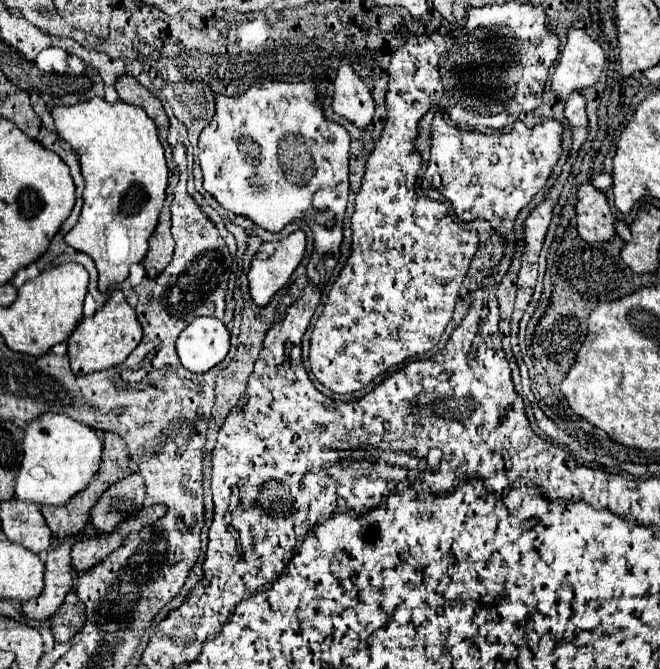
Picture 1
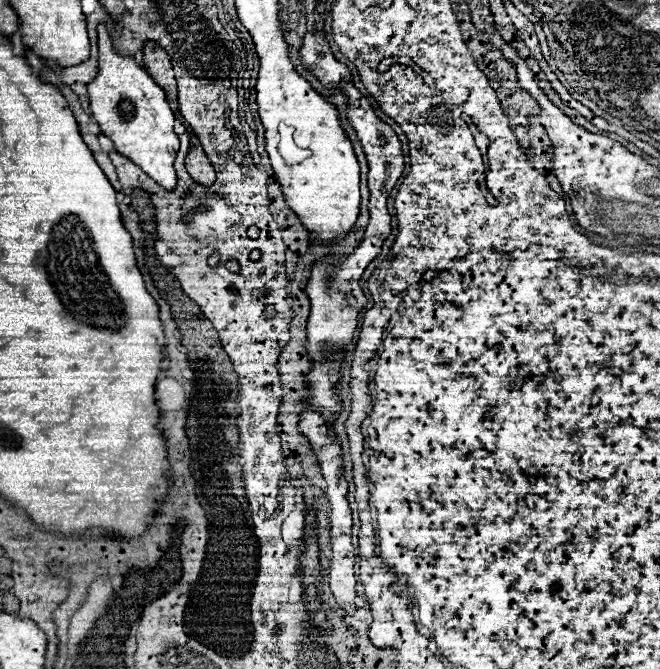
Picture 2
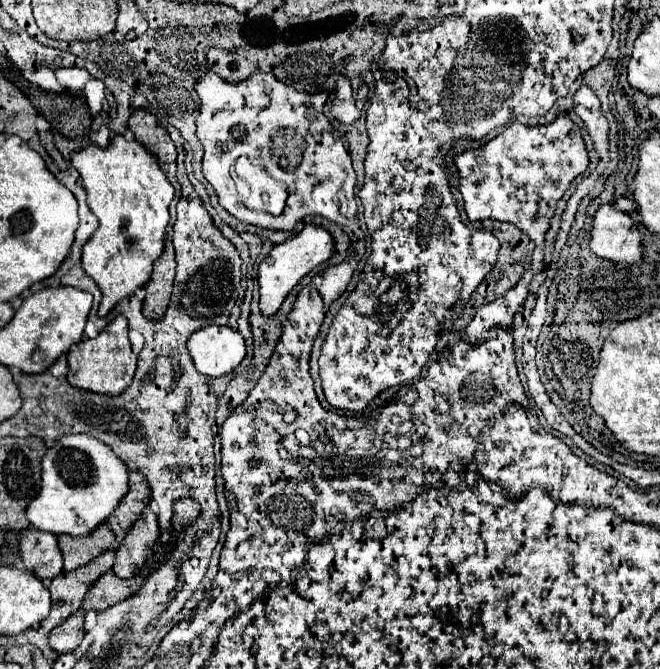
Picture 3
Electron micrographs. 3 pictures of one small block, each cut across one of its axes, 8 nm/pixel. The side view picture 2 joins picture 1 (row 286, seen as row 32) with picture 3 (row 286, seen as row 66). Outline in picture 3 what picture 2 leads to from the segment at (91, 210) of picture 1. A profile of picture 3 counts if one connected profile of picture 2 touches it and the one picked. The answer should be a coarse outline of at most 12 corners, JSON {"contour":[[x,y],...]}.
{"contour":[[140,142],[74,152],[104,318],[150,280],[174,188]]}

